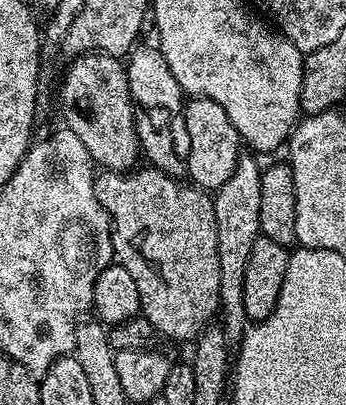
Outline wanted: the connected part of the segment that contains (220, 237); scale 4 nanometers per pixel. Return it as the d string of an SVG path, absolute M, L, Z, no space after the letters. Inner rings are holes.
M242 153L237 156L237 164L231 173L231 177L227 177L227 181L223 181L221 187L216 188L215 194L212 196L213 208L215 209L215 241L219 249L219 293L221 294L221 305L219 308L219 326L225 331L225 340L229 343L230 348L236 349L241 346L241 338L245 336L245 328L247 320L245 318L245 310L243 309L243 276L247 271L247 257L251 257L251 245L255 245L258 235L261 234L261 226L259 225L259 185L261 184L262 164L257 164L258 156L253 153Z

